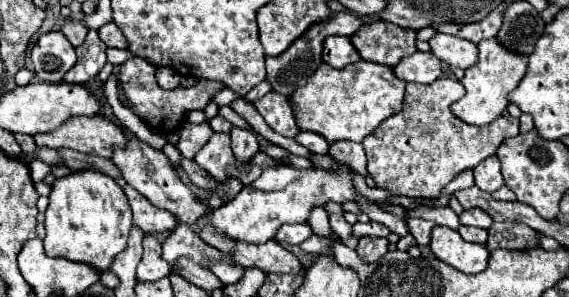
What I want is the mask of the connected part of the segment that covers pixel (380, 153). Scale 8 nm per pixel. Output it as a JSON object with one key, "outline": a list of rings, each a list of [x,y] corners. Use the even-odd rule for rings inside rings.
{"outline":[[[439,78],[433,84],[407,84],[403,110],[385,120],[363,140],[367,172],[373,176],[377,188],[393,196],[437,198],[445,184],[459,172],[475,168],[485,158],[493,156],[503,140],[519,134],[519,120],[511,116],[501,116],[487,126],[471,126],[457,120],[449,108],[463,94],[463,84],[449,78]]]}

